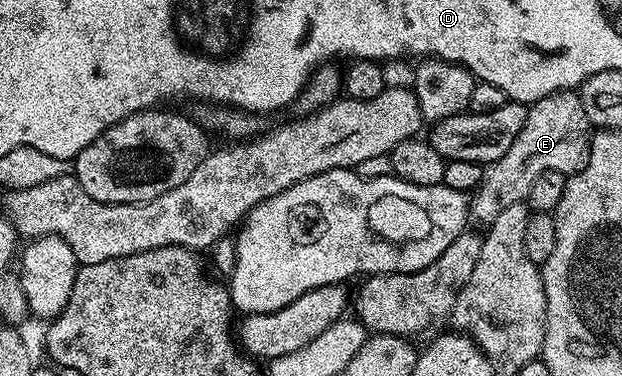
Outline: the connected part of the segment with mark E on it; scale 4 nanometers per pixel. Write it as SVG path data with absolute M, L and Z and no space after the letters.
M576 91L556 92L542 100L535 100L528 105L528 110L527 118L523 122L523 130L519 130L519 138L515 138L515 142L511 142L511 150L507 150L507 154L503 154L503 158L487 165L481 173L481 185L472 193L471 216L474 221L478 220L481 226L487 226L495 218L499 218L499 214L503 214L503 210L507 210L507 206L515 206L528 201L531 182L535 178L539 178L539 174L543 174L547 170L572 174L584 168L585 163L589 160L591 125L583 110L580 95Z

